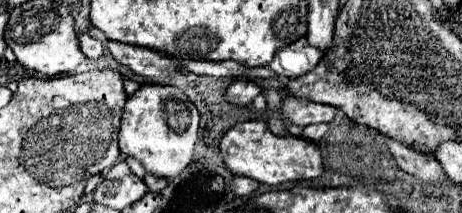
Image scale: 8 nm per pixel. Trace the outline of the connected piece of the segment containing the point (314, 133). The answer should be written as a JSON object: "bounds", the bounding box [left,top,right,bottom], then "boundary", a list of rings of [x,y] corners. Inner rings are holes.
{"bounds":[303,125,327,143],"boundary":[[[309,125],[309,127],[303,129],[303,137],[311,139],[311,141],[315,141],[315,143],[317,143],[325,133],[327,133],[327,125]]]}

